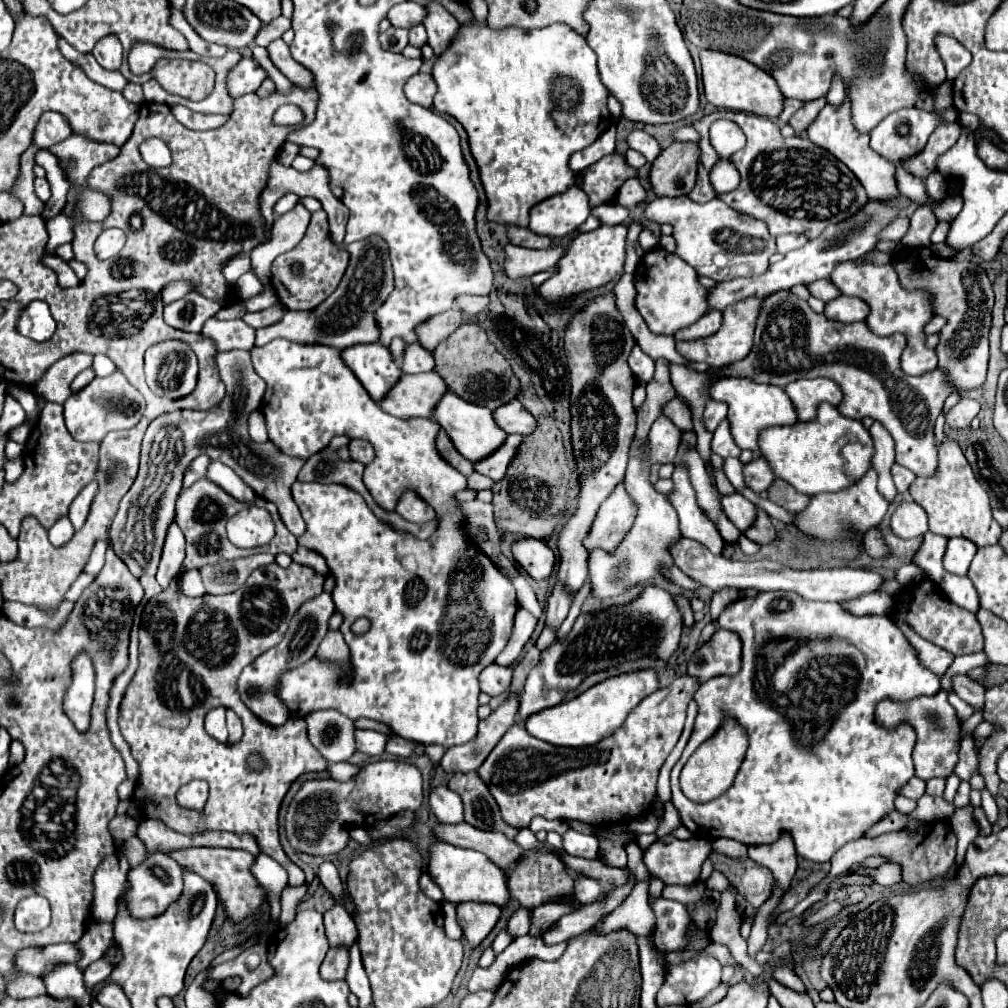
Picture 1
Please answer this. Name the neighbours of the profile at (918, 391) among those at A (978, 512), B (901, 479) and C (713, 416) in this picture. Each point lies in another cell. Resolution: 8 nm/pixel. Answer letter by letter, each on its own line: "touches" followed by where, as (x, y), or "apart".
A: touches (936, 466)
B: touches (906, 467)
C: touches (703, 419)

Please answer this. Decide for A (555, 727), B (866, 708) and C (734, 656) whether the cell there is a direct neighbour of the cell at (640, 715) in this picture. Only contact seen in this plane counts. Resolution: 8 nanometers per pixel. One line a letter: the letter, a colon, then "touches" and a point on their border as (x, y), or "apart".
A: touches (595, 743)
B: touches (694, 692)
C: touches (694, 677)

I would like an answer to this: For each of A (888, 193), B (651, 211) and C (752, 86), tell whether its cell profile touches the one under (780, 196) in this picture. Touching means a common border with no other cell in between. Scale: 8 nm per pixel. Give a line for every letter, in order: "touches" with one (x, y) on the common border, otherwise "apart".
A: touches (840, 161)
B: touches (734, 209)
C: touches (749, 112)

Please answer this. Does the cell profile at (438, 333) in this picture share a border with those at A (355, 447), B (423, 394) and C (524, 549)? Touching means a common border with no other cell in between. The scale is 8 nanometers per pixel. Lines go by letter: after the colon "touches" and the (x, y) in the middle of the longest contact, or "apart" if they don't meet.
A: apart
B: apart
C: apart

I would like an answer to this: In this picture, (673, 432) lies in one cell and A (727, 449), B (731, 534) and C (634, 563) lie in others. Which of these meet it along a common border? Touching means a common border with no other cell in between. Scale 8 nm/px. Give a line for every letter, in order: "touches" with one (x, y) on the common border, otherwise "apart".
A: apart
B: touches (676, 453)
C: touches (647, 439)

